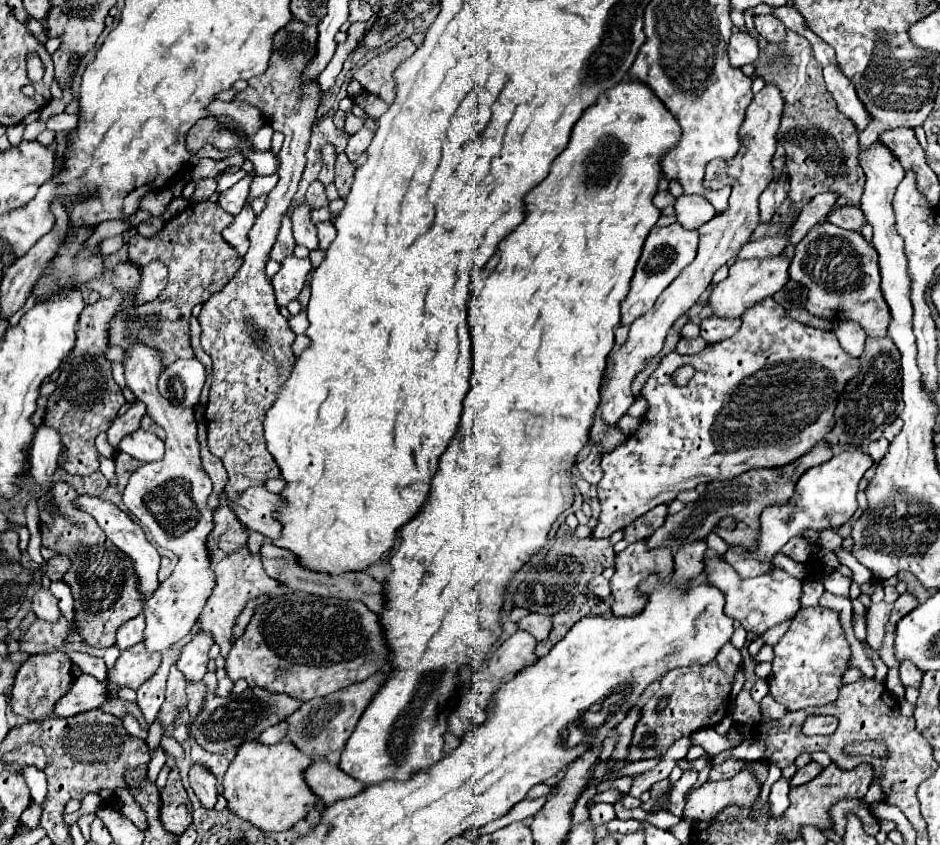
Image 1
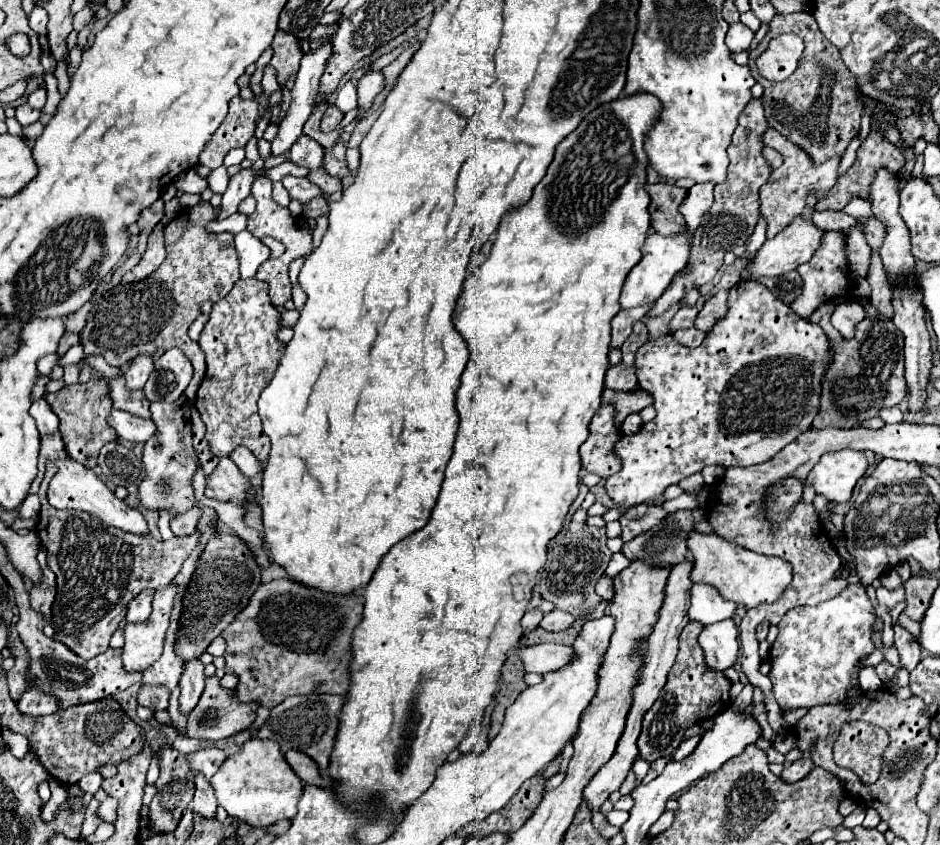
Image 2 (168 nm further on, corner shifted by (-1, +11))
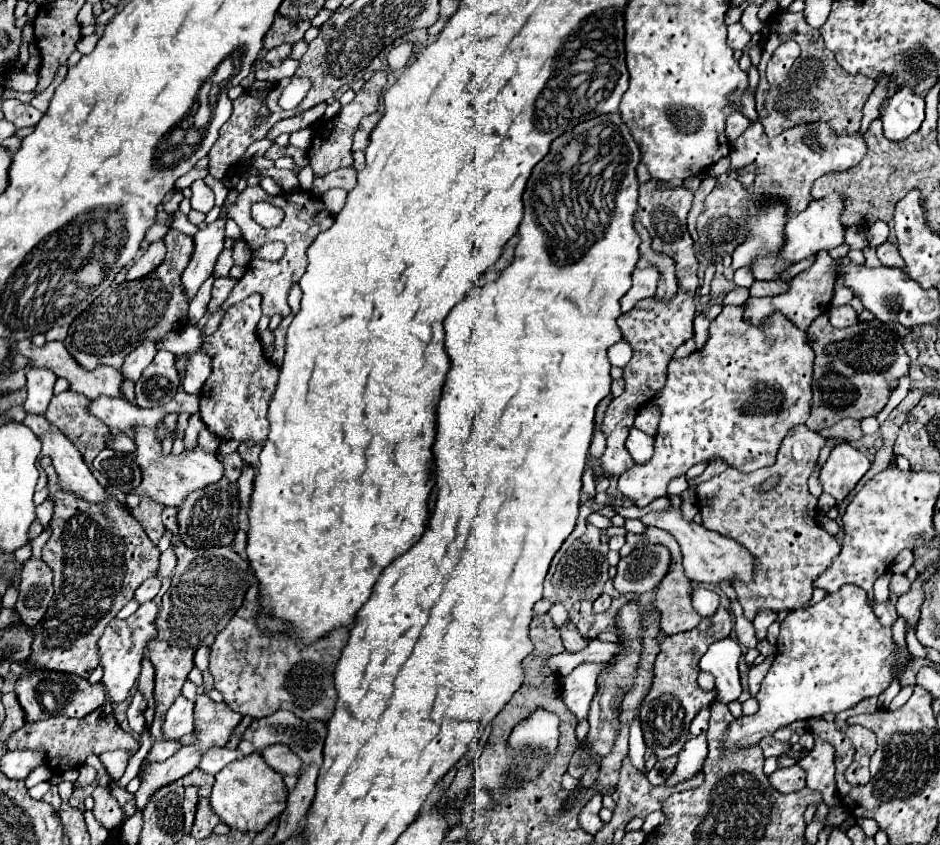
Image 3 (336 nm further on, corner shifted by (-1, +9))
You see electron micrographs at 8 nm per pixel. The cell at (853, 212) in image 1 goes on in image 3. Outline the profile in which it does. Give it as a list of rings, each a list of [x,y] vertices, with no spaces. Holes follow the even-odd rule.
[[[886,240],[882,246],[876,248],[876,256],[878,256],[878,260],[880,260],[884,266],[904,268],[904,260],[902,260],[902,256],[898,254],[896,244],[892,244],[892,242],[888,242],[888,240]]]

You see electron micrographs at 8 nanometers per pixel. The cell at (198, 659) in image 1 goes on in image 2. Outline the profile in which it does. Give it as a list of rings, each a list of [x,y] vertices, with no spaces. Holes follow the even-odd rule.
[[[188,662],[182,676],[180,676],[180,710],[184,716],[188,716],[194,706],[200,700],[202,686],[204,686],[204,664],[198,662]]]

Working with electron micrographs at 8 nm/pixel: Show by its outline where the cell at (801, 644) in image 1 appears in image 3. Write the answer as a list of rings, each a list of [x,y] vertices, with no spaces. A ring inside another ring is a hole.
[[[844,584],[822,602],[790,612],[780,624],[776,650],[778,654],[756,696],[760,710],[752,716],[732,720],[726,728],[722,750],[738,752],[756,746],[780,726],[822,716],[826,712],[838,714],[868,696],[878,696],[894,678],[892,668],[898,662],[890,628],[880,624],[868,604],[866,592],[856,584]]]

